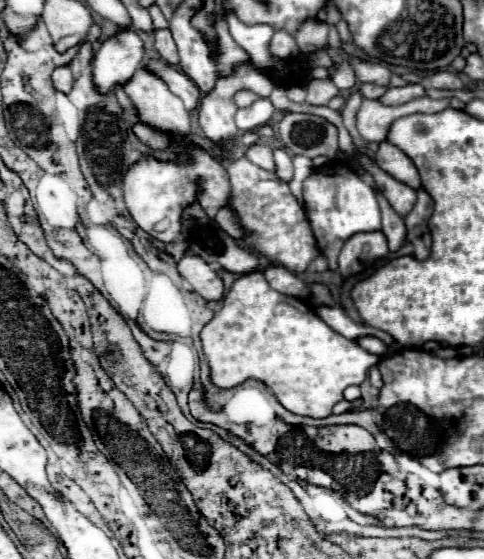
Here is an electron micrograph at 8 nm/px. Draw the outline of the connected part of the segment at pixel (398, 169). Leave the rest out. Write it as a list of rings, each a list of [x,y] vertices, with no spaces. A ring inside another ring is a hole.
[[[380,142],[380,150],[376,152],[376,164],[386,170],[392,178],[398,178],[400,182],[406,182],[406,186],[414,186],[414,190],[420,188],[420,176],[412,160],[398,150],[390,142]]]

